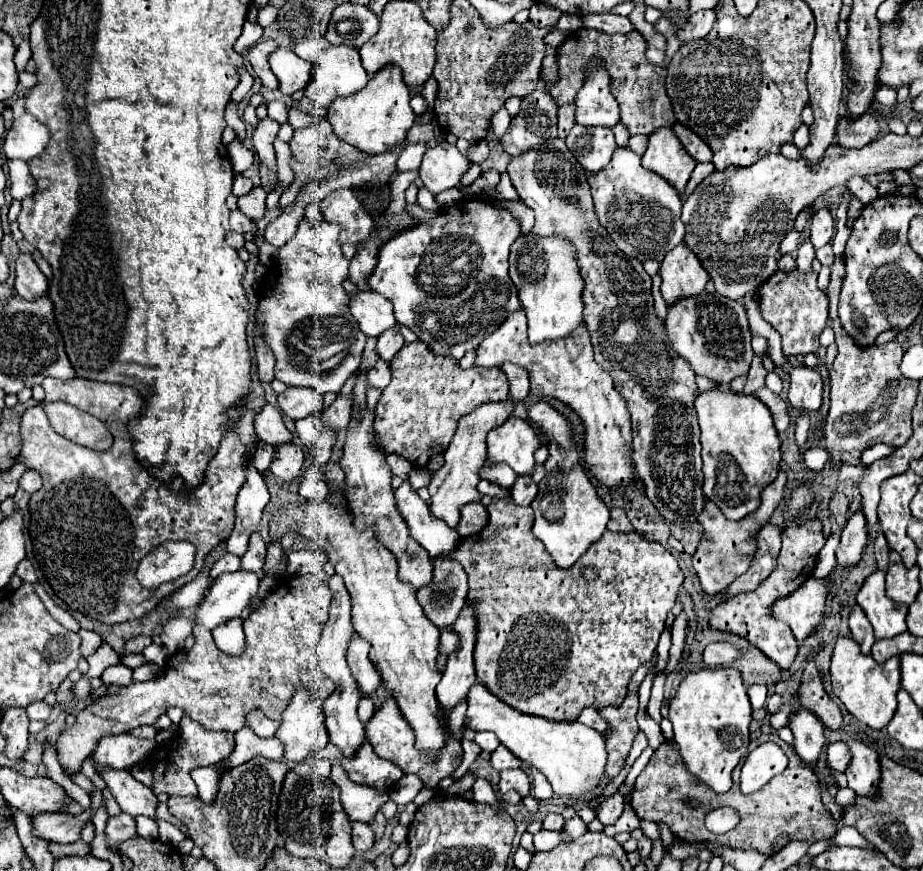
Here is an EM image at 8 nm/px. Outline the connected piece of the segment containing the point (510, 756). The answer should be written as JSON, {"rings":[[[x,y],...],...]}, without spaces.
{"rings":[[[498,747],[498,749],[492,753],[490,763],[492,763],[492,767],[494,767],[496,771],[504,771],[504,769],[516,769],[516,767],[520,767],[520,759],[518,759],[512,751],[508,751],[506,747]]]}

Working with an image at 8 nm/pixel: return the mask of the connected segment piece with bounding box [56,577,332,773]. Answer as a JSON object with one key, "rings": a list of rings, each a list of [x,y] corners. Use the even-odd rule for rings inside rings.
{"rings":[[[294,577],[278,583],[266,597],[262,609],[254,611],[244,621],[246,651],[238,657],[222,653],[210,631],[196,625],[194,647],[174,653],[168,659],[162,677],[122,687],[118,695],[104,695],[78,713],[76,725],[64,729],[58,739],[56,751],[62,769],[70,773],[80,771],[82,761],[90,755],[90,751],[94,751],[100,737],[132,731],[140,725],[154,725],[168,707],[182,707],[186,715],[202,723],[206,729],[236,733],[242,729],[244,715],[252,709],[262,709],[270,719],[280,721],[286,705],[300,685],[310,687],[316,697],[326,699],[328,693],[316,689],[322,681],[316,665],[316,647],[328,619],[330,599],[332,593],[326,581],[310,583],[306,577]],[[214,703],[216,709],[208,709],[214,707]]]}

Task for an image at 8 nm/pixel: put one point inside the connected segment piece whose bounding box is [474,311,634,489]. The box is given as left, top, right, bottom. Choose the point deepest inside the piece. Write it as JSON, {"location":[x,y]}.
{"location":[565,369]}

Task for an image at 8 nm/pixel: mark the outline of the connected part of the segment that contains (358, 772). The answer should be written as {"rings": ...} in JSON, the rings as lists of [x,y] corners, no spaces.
{"rings":[[[364,741],[352,757],[344,757],[338,747],[334,747],[334,743],[328,743],[314,755],[324,757],[332,763],[340,763],[354,783],[362,783],[374,789],[388,791],[402,777],[402,771],[394,763],[378,757],[368,741]]]}

